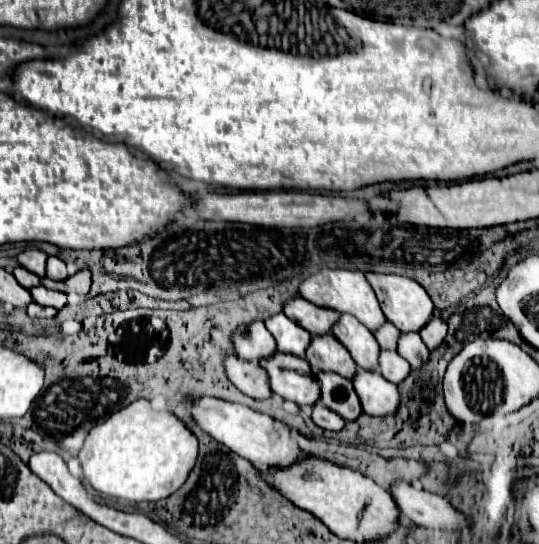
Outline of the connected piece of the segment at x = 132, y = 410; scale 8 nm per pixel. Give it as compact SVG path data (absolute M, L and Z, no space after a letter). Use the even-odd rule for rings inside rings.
M138 399L138 401L130 403L128 407L110 415L110 419L106 419L102 425L96 425L88 433L84 445L78 453L78 461L82 467L82 477L100 495L112 497L112 499L124 499L124 501L132 501L132 503L142 503L142 501L166 499L176 489L180 489L182 483L186 481L190 469L194 467L196 455L198 455L198 441L178 417L170 415L170 411L166 411L166 409L154 411L146 399Z

